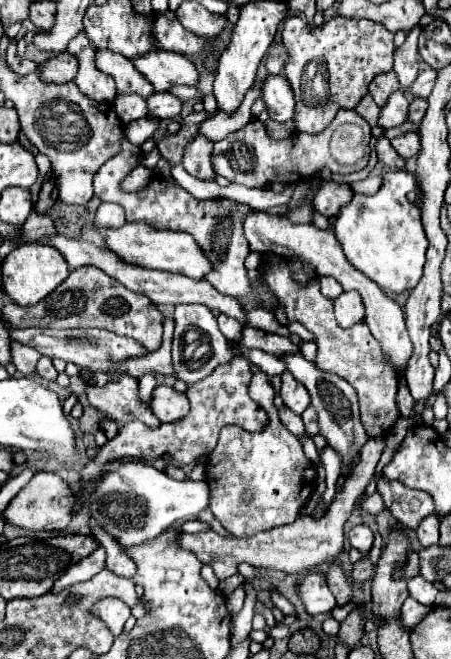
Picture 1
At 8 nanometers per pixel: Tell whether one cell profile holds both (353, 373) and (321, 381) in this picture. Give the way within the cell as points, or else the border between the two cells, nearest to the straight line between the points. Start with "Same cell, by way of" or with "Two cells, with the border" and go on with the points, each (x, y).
Two cells, with the border (315, 363), (320, 370), (336, 374), (336, 376), (340, 376), (350, 386), (354, 387), (359, 402), (360, 418), (369, 438)

